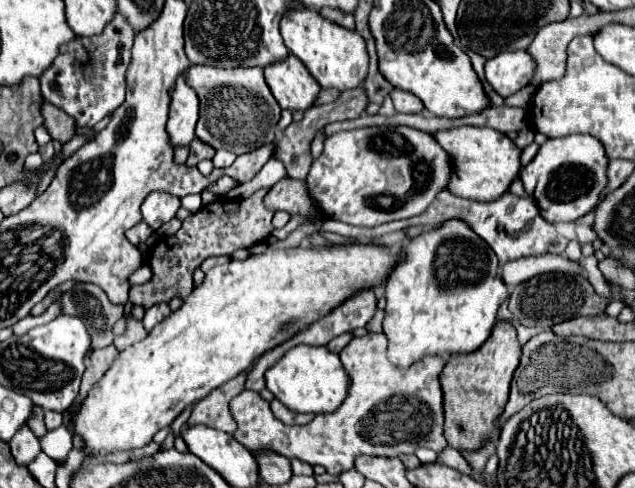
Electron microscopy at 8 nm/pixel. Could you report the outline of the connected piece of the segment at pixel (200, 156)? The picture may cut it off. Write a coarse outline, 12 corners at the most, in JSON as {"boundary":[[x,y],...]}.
{"boundary":[[197,138],[189,146],[187,166],[211,160],[215,150]]}

